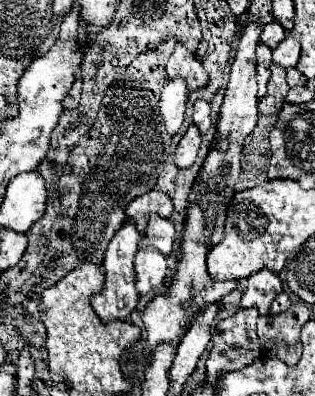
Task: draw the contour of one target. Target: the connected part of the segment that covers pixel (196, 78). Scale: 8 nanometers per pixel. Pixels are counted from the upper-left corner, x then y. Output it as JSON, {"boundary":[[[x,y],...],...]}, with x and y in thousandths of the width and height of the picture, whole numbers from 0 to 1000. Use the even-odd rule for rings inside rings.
{"boundary":[[[559,111],[559,126],[546,131],[546,141],[527,162],[527,187],[533,187],[533,202],[578,197],[590,207],[597,232],[635,227],[635,222],[660,217],[660,207],[667,207],[660,182],[648,177],[641,157],[616,136],[603,136],[584,111]]]}

